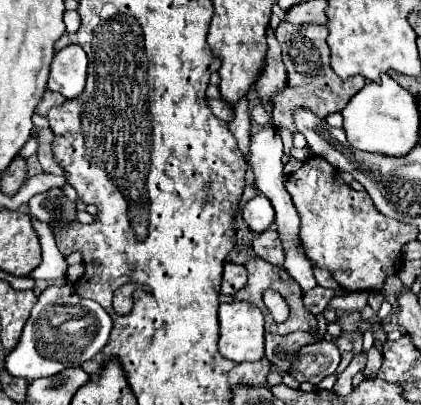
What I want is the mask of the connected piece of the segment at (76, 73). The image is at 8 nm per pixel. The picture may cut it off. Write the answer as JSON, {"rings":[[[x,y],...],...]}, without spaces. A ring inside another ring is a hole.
{"rings":[[[68,45],[54,55],[48,89],[74,99],[82,93],[88,79],[88,57],[80,45]]]}

